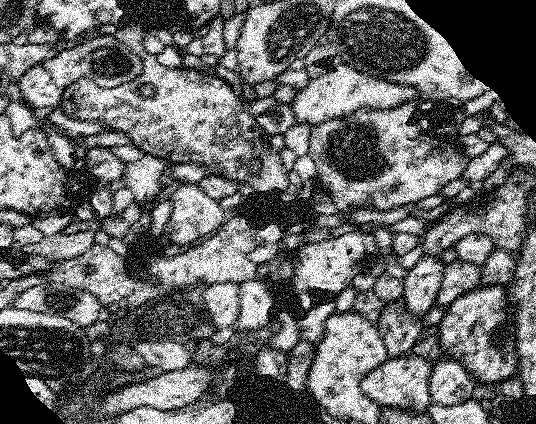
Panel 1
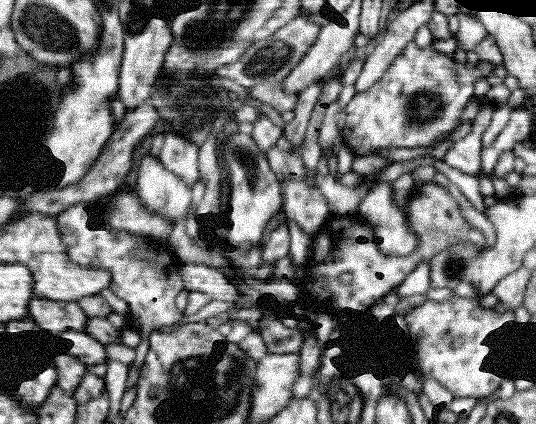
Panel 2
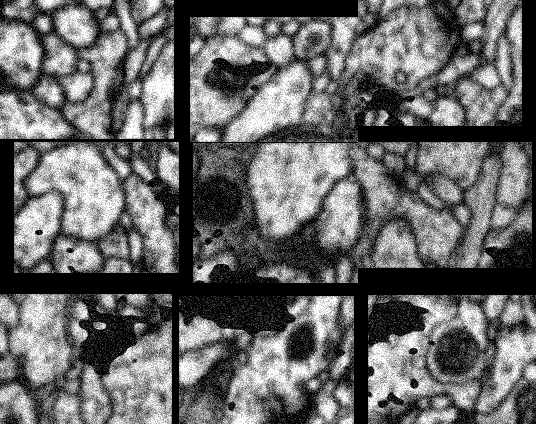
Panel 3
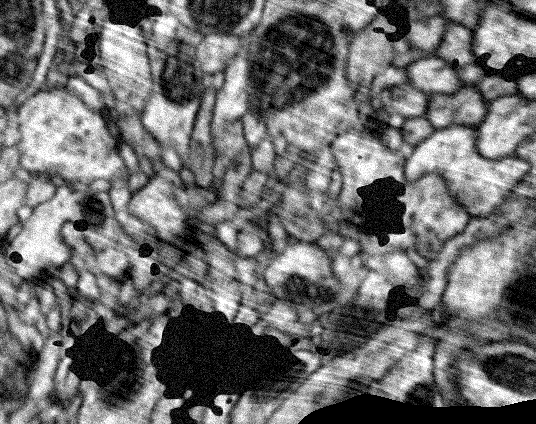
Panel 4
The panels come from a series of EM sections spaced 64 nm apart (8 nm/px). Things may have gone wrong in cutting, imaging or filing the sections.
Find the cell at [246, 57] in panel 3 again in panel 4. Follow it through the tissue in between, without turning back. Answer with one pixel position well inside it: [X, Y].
[297, 55]

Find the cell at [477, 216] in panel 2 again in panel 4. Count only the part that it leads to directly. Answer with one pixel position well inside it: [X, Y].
[109, 290]

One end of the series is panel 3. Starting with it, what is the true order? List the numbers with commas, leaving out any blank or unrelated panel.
3, 1, 2, 4

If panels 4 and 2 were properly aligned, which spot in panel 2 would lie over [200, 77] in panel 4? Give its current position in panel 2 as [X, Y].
[321, 395]

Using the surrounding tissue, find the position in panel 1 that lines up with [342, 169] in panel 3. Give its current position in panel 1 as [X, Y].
[150, 408]

